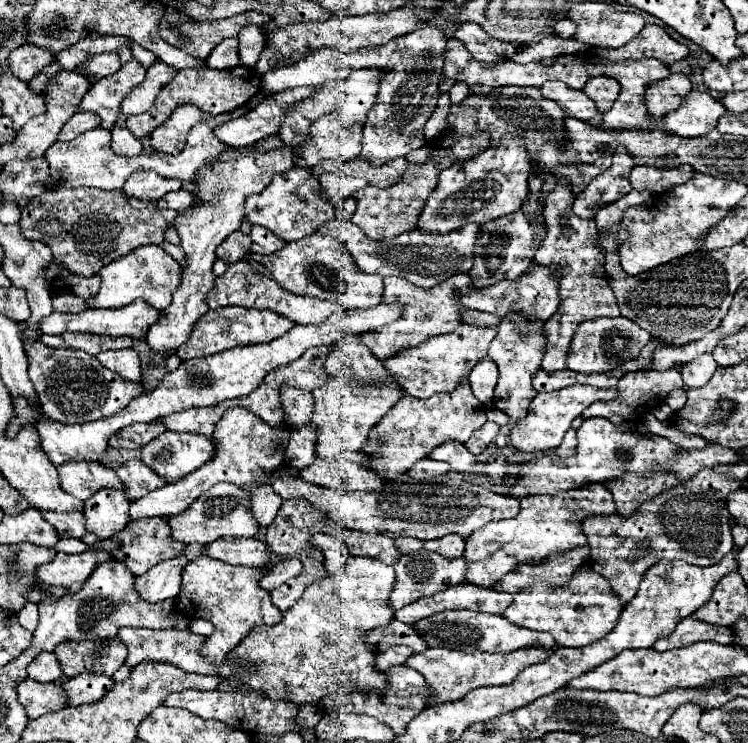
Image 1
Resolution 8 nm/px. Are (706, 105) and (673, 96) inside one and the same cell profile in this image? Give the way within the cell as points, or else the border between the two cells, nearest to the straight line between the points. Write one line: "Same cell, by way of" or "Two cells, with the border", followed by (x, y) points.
Two cells, with the border (662, 119), (665, 118), (670, 112), (675, 112), (677, 109), (679, 109), (681, 103), (683, 103), (683, 99), (692, 90)

